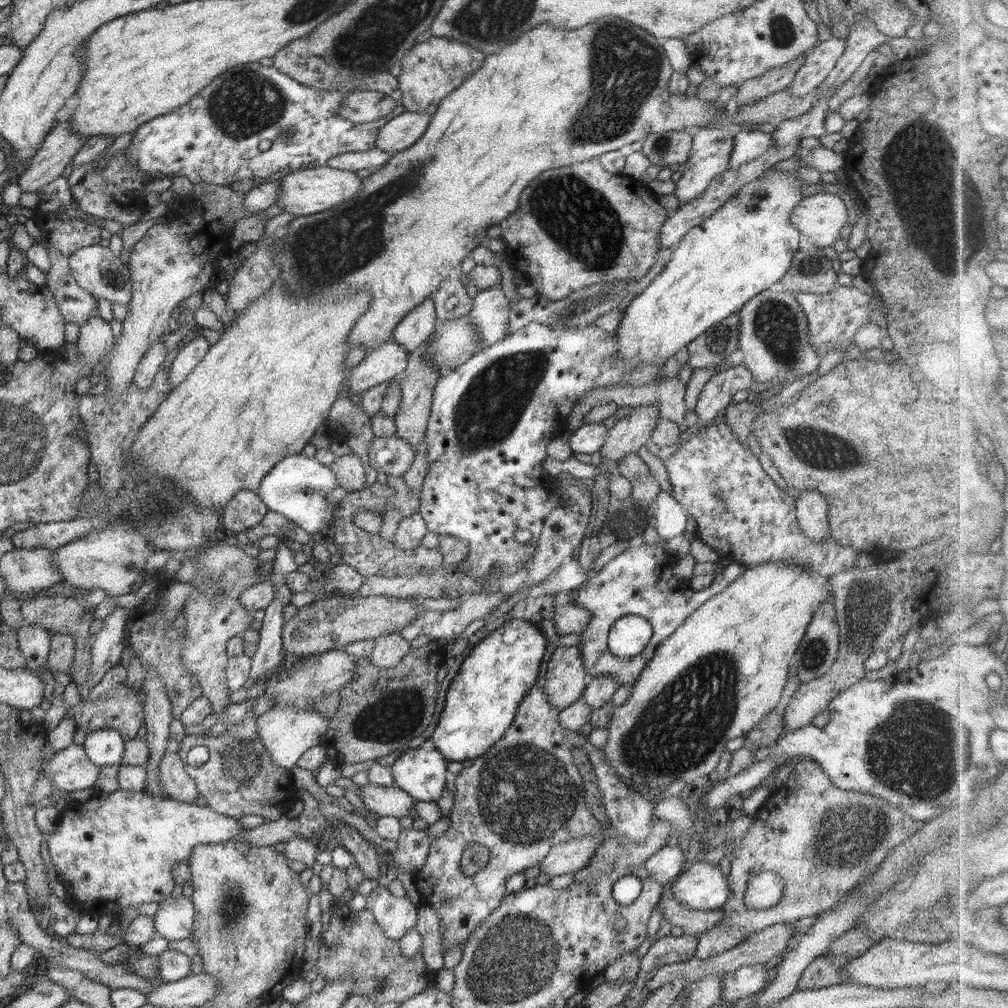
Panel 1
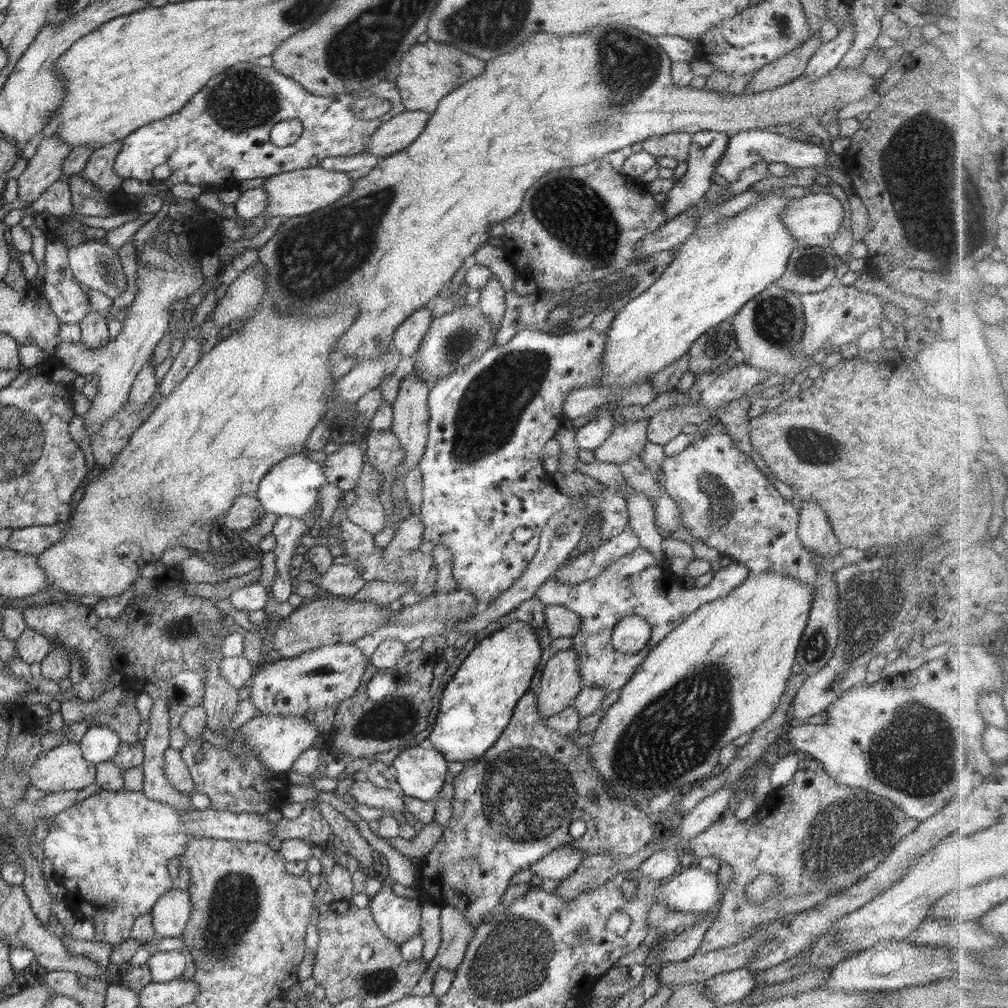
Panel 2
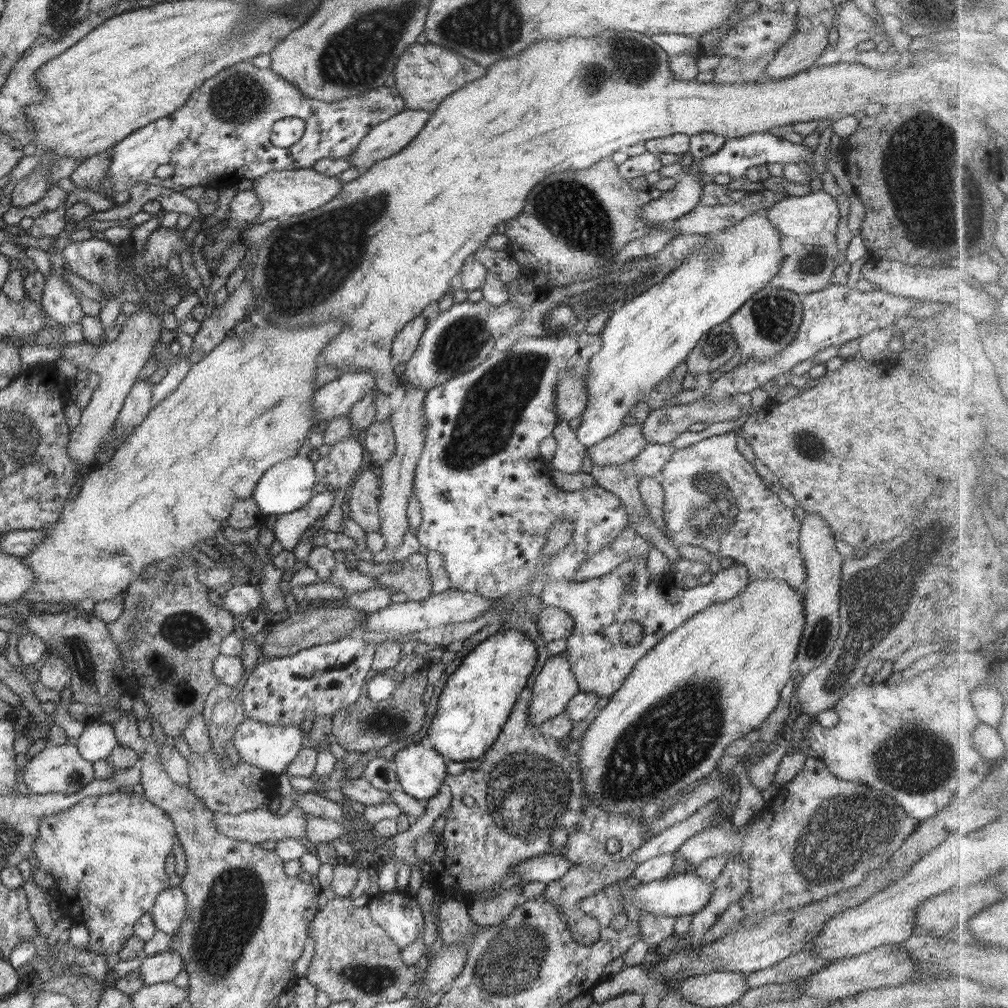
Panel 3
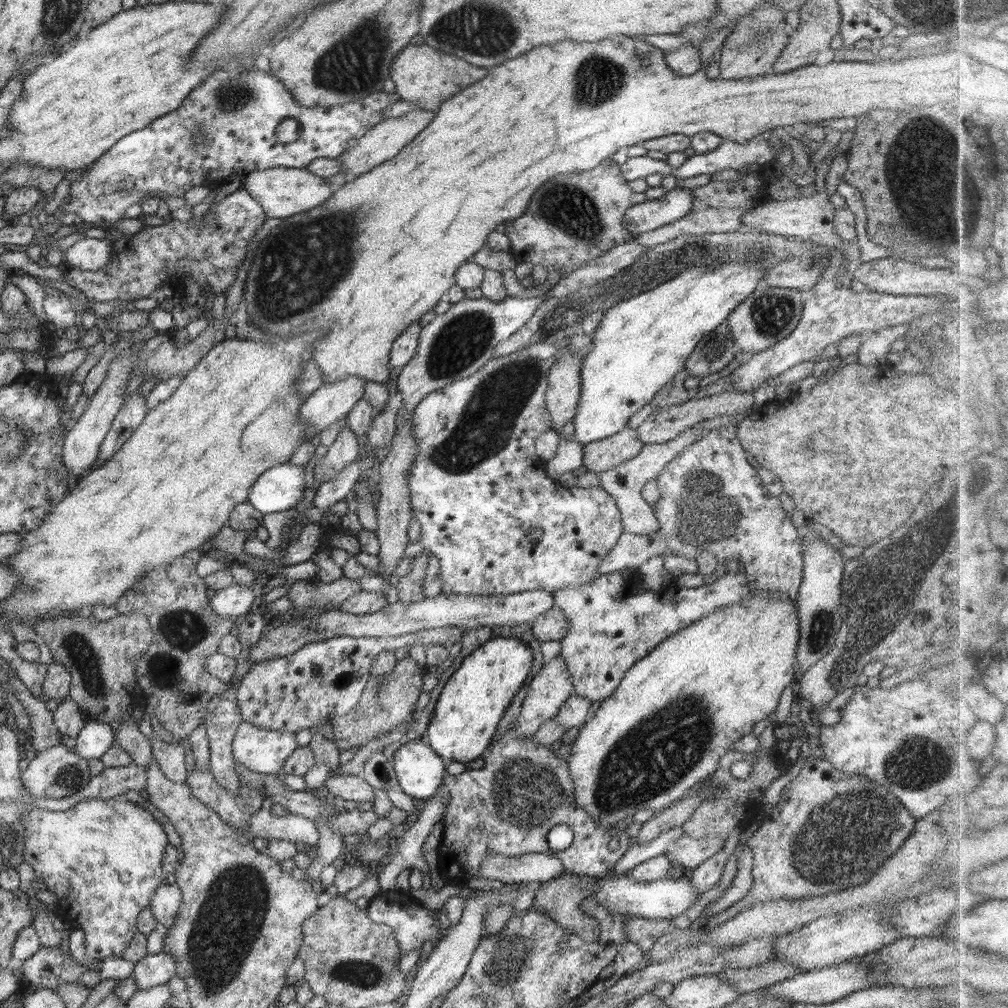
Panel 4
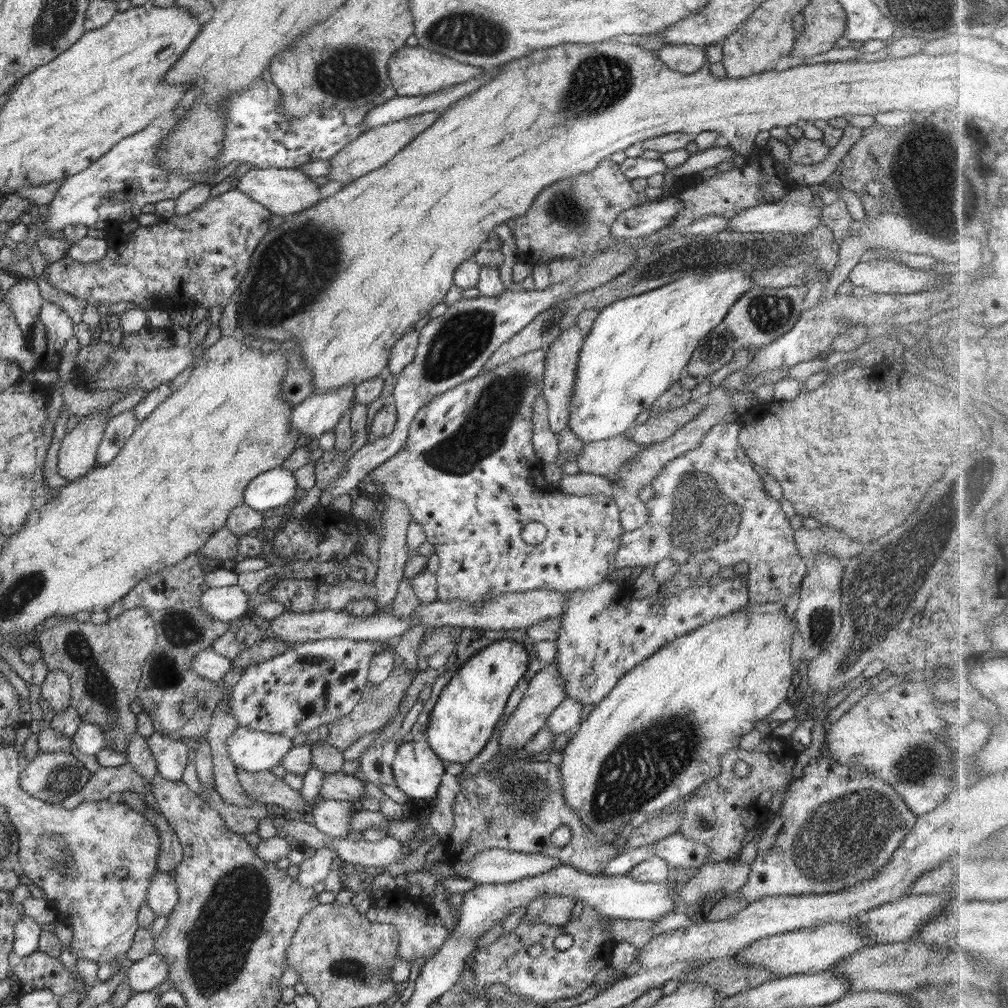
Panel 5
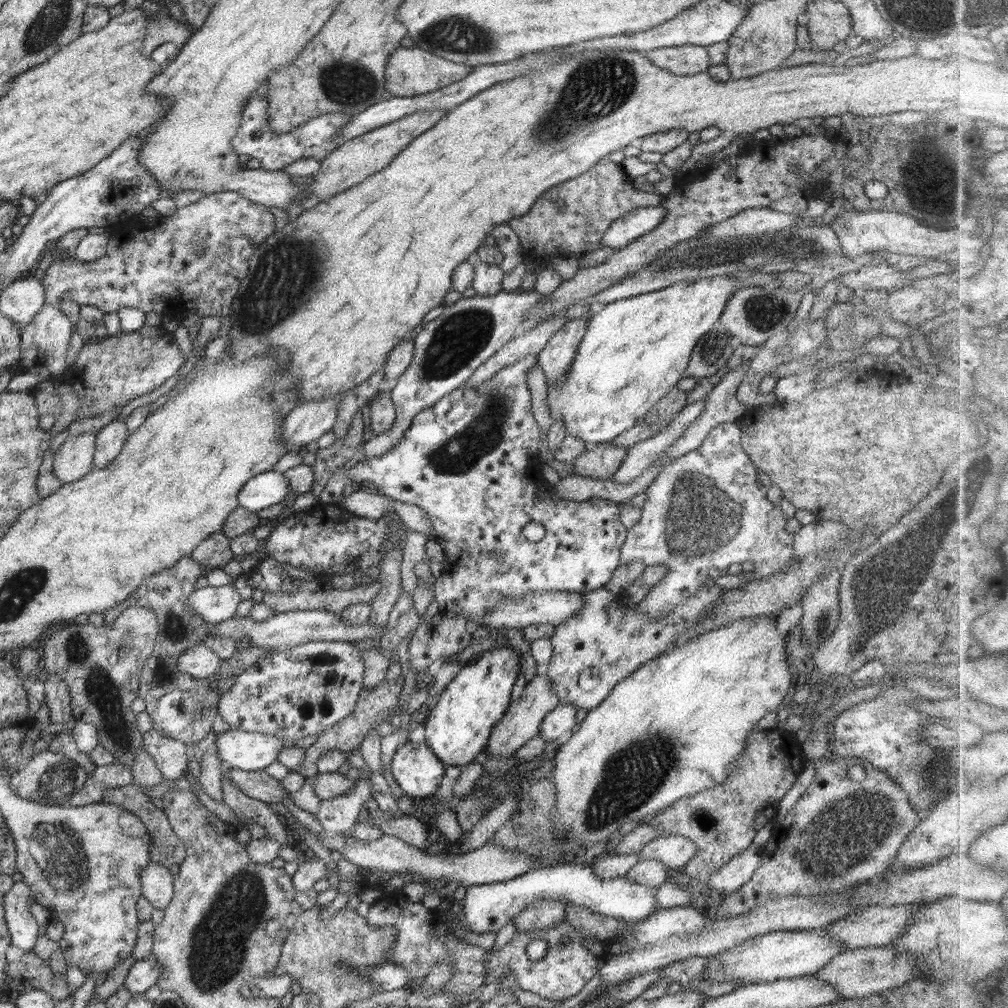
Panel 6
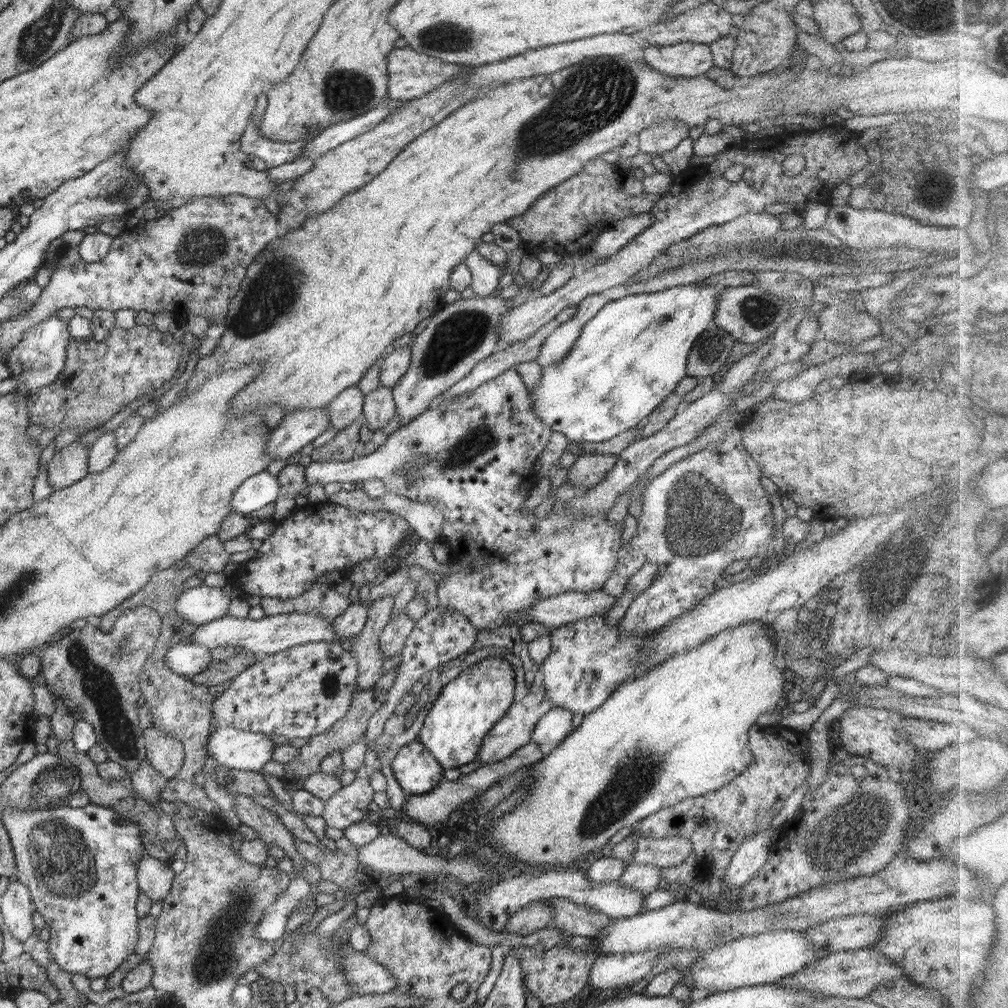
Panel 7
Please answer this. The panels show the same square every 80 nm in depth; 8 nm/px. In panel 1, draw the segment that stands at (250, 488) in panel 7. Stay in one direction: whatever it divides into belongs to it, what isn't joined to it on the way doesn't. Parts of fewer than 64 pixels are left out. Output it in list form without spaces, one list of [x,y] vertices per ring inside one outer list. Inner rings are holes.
[[[298,453],[285,456],[276,463],[262,479],[256,493],[269,511],[282,514],[301,529],[314,534],[332,524],[333,510],[328,506],[325,496],[336,487],[336,477],[329,466],[325,466],[314,457],[305,457]]]

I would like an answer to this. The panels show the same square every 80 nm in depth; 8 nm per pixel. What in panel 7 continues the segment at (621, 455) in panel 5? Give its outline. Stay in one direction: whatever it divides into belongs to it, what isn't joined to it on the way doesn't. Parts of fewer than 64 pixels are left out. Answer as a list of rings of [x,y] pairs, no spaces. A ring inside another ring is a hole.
[[[616,454],[579,455],[567,472],[567,482],[573,486],[596,486],[618,461]]]

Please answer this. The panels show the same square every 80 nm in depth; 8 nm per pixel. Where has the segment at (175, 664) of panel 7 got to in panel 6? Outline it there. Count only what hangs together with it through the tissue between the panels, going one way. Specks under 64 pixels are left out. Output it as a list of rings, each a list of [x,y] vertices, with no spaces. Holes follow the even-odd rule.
[[[202,642],[185,650],[175,662],[177,669],[202,681],[209,681],[213,678],[223,660],[210,648],[208,643]]]

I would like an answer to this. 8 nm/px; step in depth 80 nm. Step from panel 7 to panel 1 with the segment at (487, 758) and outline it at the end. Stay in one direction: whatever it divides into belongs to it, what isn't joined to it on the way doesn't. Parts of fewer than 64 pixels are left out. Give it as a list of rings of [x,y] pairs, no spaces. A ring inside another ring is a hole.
[[[559,646],[546,664],[544,692],[548,702],[562,710],[576,702],[584,692],[589,676],[581,659],[580,648]]]

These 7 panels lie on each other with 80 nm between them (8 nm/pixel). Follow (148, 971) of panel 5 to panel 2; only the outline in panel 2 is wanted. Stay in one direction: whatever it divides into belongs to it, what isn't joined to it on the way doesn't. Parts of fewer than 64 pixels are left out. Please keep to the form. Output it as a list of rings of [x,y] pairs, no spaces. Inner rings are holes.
[[[154,952],[147,960],[153,982],[167,983],[180,979],[186,968],[186,952]]]

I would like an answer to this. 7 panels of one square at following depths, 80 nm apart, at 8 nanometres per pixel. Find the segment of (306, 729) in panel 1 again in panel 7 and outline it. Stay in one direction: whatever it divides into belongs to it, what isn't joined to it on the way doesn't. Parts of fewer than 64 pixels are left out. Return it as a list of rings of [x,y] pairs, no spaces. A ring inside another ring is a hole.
[[[234,727],[216,728],[207,738],[207,753],[215,758],[218,766],[233,770],[262,772],[264,764],[272,760],[274,743],[268,735],[249,733]]]

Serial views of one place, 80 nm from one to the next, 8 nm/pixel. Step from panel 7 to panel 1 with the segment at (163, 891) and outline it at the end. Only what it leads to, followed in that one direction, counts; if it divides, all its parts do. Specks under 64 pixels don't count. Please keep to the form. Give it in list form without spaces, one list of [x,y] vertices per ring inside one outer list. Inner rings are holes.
[[[184,894],[162,899],[153,920],[157,935],[167,941],[190,939],[196,920],[192,899]]]

